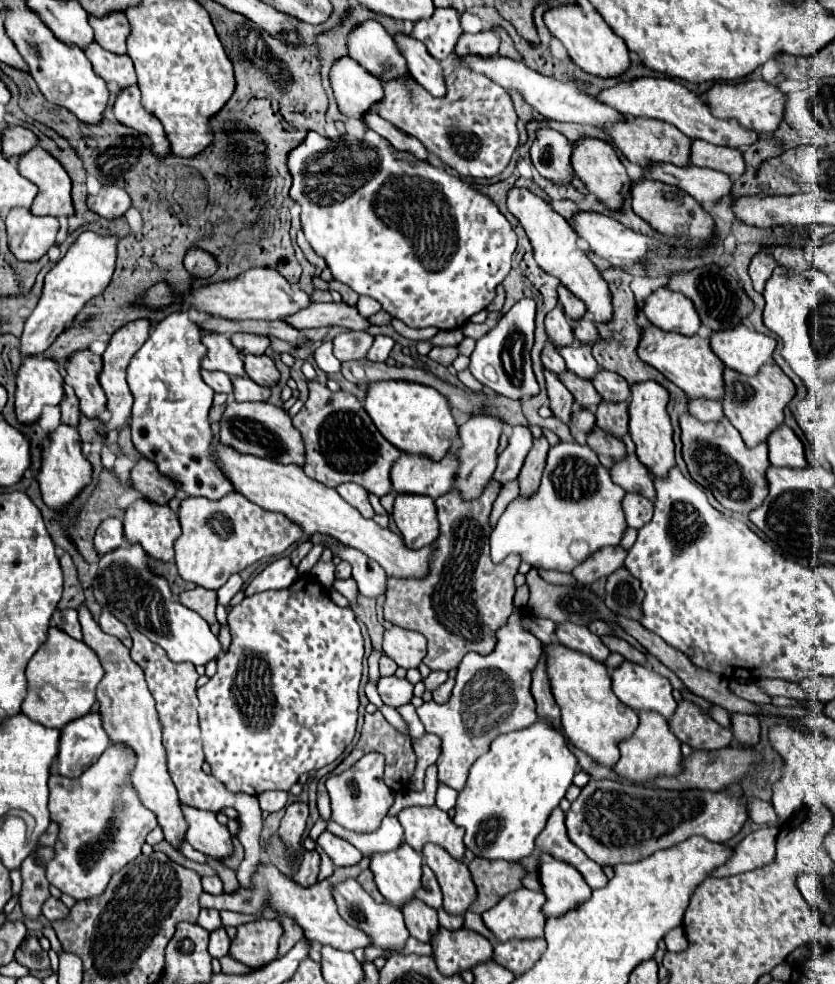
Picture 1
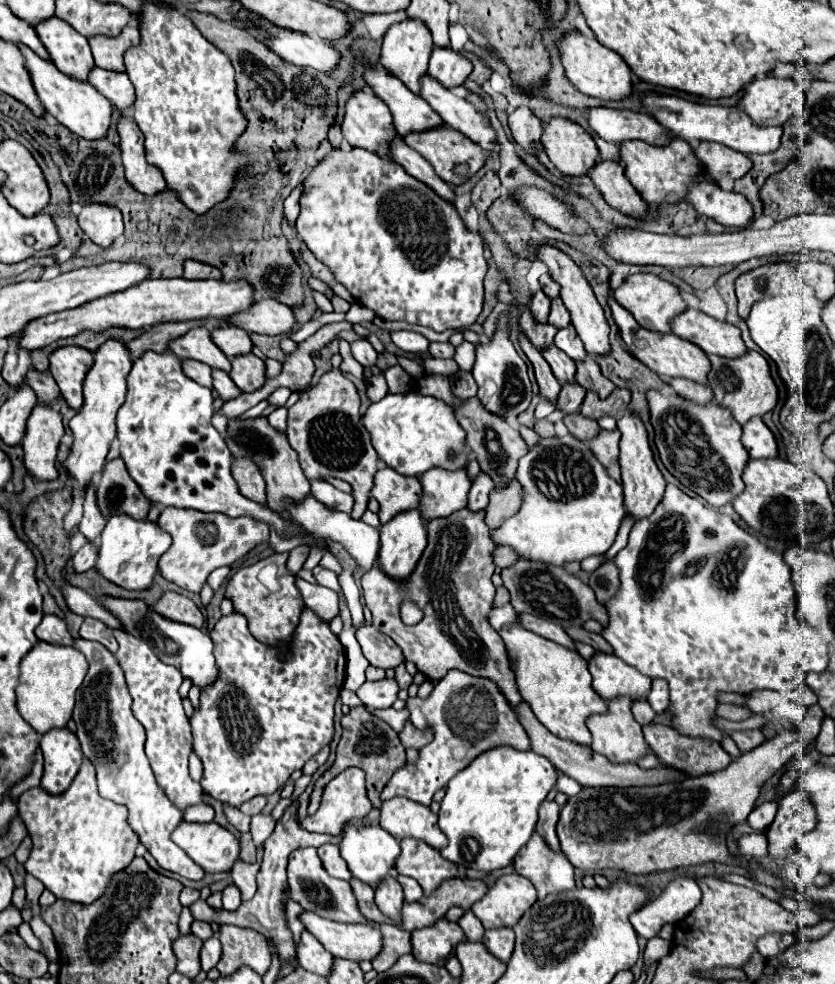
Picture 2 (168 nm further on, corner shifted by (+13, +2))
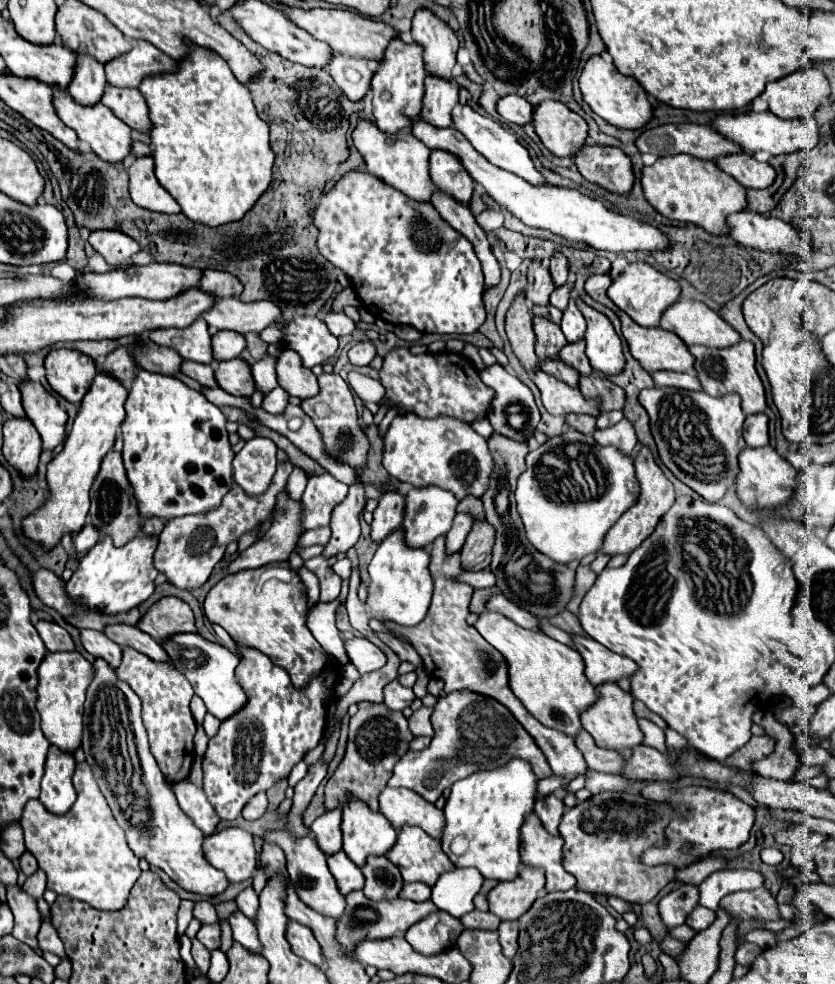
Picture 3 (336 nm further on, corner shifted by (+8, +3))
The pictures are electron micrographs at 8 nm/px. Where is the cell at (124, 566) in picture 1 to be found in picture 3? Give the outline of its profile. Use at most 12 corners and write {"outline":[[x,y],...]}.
{"outline":[[199,634],[161,642],[209,714],[245,708],[239,658]]}

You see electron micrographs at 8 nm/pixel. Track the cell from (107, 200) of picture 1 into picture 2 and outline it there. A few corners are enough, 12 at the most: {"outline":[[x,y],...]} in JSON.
{"outline":[[110,203],[84,205],[82,231],[102,247],[124,231],[122,213]]}

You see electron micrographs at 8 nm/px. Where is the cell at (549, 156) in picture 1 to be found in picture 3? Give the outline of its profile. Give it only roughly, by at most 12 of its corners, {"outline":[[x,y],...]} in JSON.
{"outline":[[517,94],[499,98],[497,112],[519,126],[533,120],[533,106]]}

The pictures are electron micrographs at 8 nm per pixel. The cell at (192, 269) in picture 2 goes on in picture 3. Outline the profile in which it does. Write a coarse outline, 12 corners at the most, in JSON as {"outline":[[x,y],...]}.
{"outline":[[205,270],[201,290],[217,298],[241,296],[229,272]]}

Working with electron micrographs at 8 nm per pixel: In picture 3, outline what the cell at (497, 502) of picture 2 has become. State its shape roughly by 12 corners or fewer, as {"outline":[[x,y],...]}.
{"outline":[[473,524],[461,548],[461,568],[489,566],[493,526]]}

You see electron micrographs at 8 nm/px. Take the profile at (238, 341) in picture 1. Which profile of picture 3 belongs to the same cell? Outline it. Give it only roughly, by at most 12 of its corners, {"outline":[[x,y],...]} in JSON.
{"outline":[[237,332],[211,336],[215,362],[233,360],[245,350]]}

